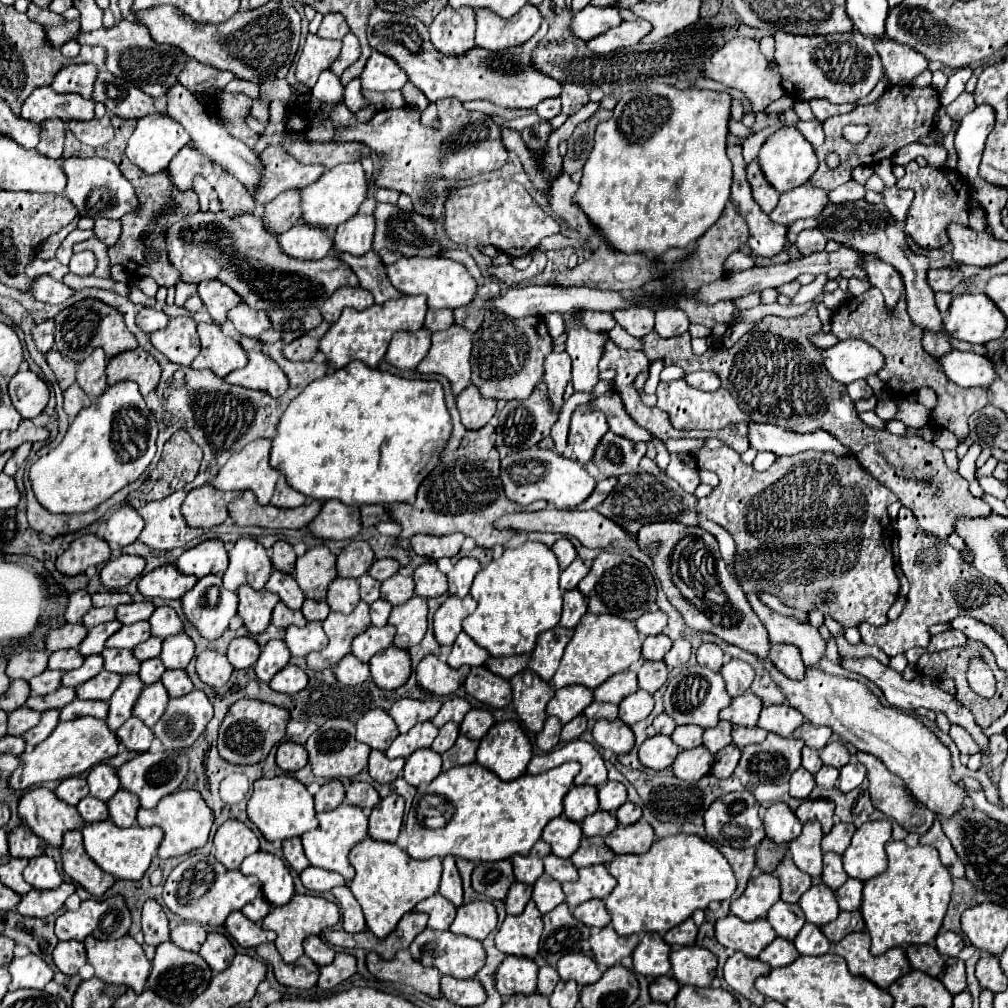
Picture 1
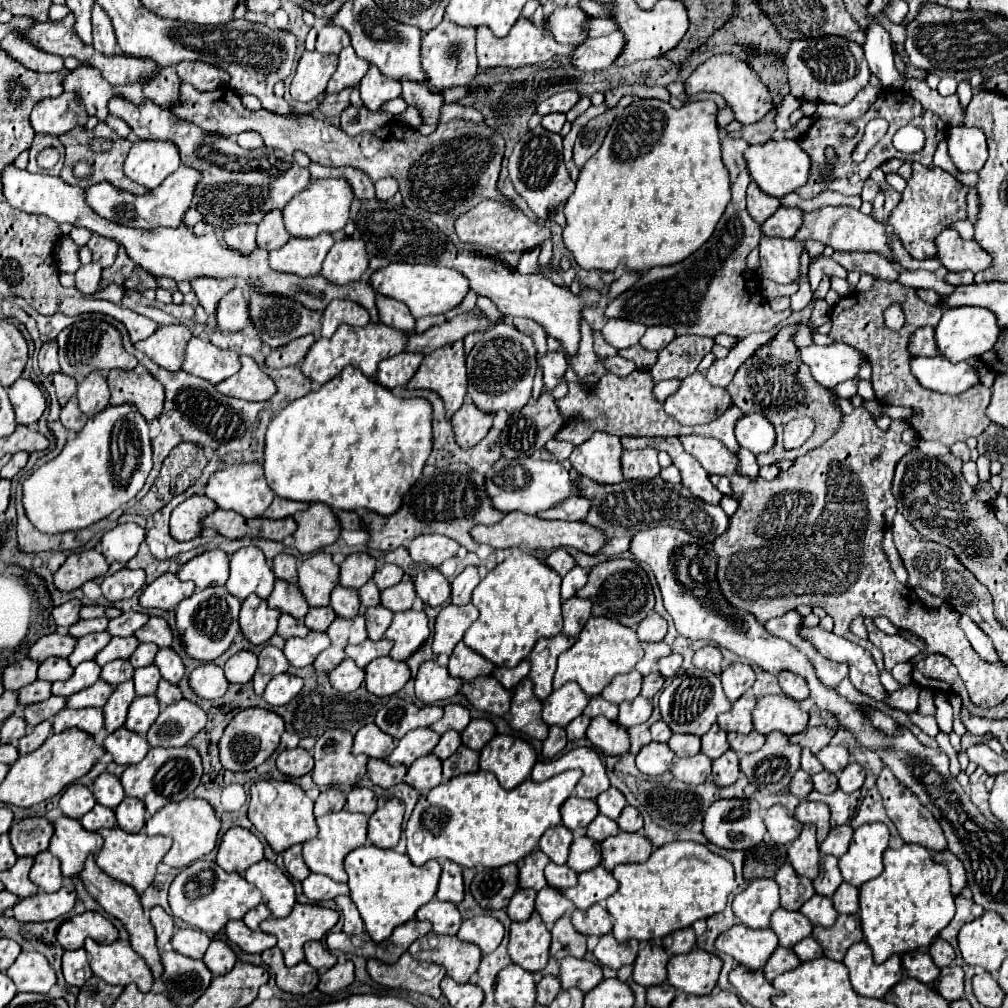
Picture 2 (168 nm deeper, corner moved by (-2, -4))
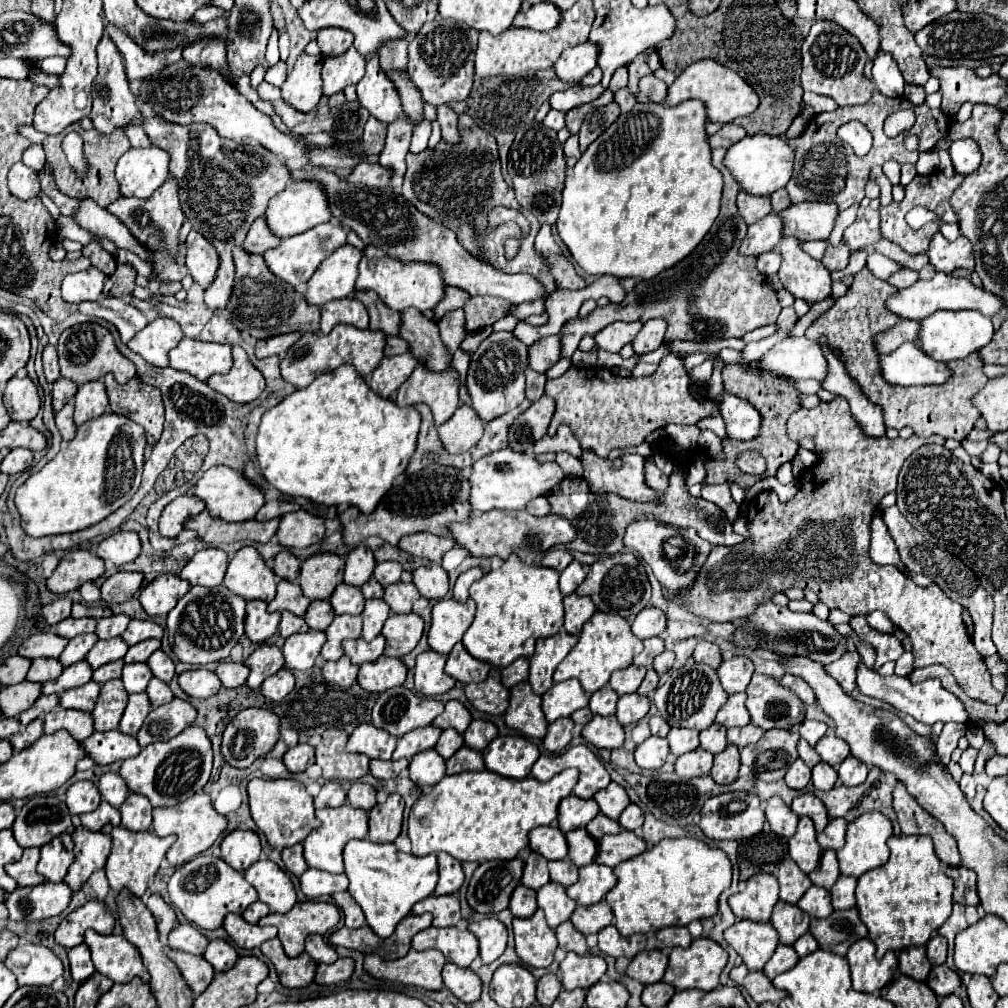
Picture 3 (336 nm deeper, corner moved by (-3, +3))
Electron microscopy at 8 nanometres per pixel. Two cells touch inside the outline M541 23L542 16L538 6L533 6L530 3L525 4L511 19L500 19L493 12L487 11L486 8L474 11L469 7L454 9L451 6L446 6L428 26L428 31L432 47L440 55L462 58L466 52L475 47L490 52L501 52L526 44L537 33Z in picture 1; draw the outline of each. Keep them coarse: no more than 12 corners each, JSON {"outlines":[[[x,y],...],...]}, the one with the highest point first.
{"outlines":[[[538,6],[511,19],[475,10],[476,47],[501,52],[526,44],[539,30]],[[446,6],[428,26],[443,57],[475,48],[473,8]]]}

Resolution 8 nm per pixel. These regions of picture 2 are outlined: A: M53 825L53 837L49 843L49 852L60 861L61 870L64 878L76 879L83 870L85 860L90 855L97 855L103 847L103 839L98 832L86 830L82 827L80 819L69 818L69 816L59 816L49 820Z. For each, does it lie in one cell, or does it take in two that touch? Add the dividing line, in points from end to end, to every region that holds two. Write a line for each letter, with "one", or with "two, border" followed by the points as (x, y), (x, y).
A: one

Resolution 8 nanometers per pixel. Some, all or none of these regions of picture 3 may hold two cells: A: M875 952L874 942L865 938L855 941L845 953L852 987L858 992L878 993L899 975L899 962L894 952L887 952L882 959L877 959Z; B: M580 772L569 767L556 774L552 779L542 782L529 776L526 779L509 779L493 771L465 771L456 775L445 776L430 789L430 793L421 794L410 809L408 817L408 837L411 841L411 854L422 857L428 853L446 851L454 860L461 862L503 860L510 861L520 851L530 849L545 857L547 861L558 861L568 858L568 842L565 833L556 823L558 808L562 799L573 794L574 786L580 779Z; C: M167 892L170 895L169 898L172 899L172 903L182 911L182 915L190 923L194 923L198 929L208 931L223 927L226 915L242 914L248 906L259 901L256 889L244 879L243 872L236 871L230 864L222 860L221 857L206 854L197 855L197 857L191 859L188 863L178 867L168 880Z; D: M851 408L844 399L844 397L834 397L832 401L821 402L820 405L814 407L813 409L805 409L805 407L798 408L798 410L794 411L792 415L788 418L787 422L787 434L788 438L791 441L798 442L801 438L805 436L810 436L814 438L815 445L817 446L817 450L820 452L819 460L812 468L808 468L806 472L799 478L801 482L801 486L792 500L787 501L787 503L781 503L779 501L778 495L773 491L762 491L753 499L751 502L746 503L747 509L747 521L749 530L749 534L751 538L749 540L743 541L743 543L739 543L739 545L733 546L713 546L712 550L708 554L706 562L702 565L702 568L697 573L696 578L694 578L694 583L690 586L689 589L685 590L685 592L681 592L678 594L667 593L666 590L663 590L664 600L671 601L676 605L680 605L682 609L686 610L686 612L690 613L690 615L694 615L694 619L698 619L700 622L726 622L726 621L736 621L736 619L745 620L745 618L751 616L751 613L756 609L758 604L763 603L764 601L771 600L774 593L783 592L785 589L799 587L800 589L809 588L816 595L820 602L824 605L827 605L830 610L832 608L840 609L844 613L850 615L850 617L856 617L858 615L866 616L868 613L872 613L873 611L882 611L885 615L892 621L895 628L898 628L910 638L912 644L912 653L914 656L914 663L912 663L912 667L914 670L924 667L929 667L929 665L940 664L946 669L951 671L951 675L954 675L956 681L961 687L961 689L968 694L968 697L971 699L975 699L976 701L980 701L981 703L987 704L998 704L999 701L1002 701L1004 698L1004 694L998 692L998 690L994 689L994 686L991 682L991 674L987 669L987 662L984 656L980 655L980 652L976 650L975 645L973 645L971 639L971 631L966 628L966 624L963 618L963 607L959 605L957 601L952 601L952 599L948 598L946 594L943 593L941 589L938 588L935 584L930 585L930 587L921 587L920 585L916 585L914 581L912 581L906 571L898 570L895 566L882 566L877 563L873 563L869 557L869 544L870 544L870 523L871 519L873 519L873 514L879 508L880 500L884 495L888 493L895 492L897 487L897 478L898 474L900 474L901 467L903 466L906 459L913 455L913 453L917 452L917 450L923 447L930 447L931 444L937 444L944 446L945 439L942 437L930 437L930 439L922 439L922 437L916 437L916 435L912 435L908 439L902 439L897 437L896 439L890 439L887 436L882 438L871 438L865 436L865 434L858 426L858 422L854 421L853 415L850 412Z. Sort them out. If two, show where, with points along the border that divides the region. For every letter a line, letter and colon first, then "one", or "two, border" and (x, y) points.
A: one
B: two, border (555, 823), (536, 826), (528, 834), (529, 846)
C: one
D: one

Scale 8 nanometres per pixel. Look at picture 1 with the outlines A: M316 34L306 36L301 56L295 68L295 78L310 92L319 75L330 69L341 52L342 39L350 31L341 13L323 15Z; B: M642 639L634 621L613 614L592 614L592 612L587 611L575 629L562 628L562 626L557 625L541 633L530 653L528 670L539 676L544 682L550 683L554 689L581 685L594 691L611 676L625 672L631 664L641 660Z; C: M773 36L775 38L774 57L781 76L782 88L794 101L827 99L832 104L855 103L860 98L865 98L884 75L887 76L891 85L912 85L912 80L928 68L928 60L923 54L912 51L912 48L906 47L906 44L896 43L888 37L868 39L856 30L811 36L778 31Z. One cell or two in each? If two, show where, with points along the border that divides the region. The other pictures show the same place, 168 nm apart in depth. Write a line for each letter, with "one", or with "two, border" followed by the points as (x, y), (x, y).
A: two, border (316, 35), (329, 39), (341, 41)
B: two, border (574, 629), (564, 646), (559, 665), (552, 675), (551, 683)
C: two, border (875, 40), (873, 42), (874, 48), (879, 56), (884, 74)

